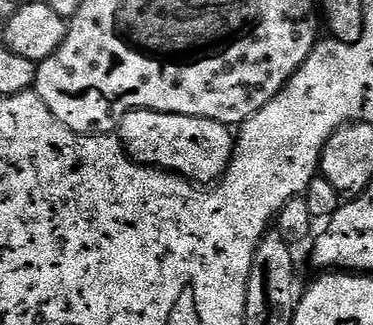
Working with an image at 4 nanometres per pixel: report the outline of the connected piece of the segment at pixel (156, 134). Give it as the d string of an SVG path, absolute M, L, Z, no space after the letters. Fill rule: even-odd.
M132 110L118 123L116 135L130 159L148 168L160 168L198 186L221 180L234 156L235 133L229 127L203 116L181 116L152 110Z

